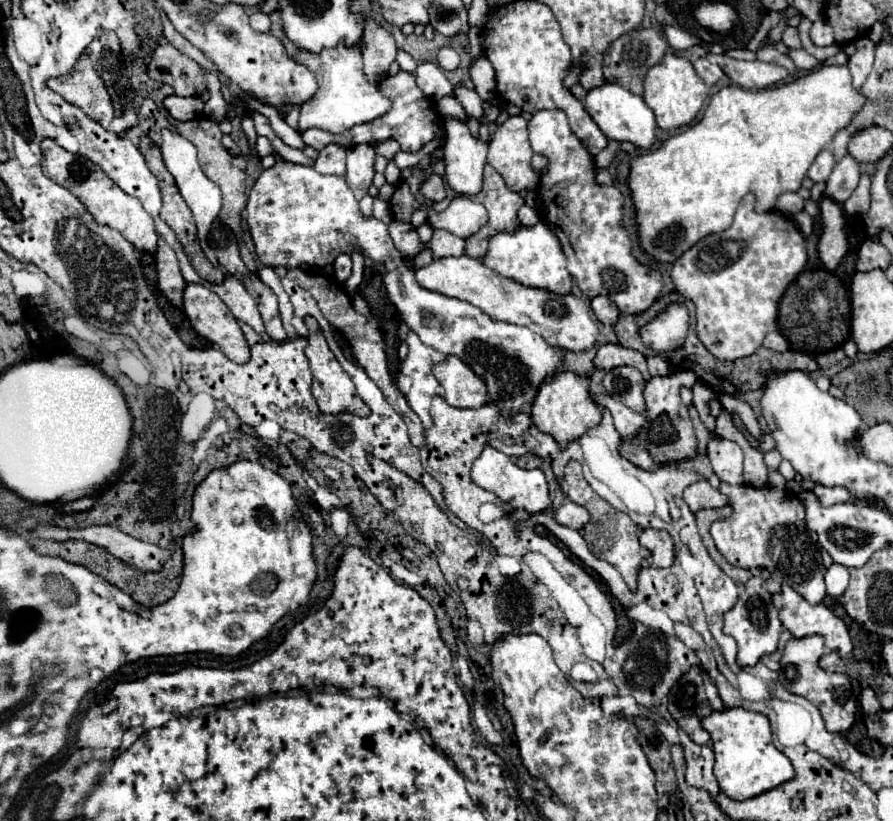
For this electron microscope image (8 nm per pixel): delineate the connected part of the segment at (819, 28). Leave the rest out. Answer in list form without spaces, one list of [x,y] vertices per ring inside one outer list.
[[[820,19],[820,21],[814,21],[812,23],[812,29],[810,29],[810,39],[814,45],[818,47],[826,47],[826,45],[832,45],[836,39],[834,39],[834,31],[830,27],[828,21]]]

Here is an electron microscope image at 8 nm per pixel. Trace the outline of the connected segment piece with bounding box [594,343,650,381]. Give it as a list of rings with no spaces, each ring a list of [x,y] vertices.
[[[604,343],[604,345],[600,345],[600,349],[598,349],[596,357],[594,357],[594,367],[608,371],[608,369],[618,367],[618,365],[632,365],[632,367],[636,367],[644,375],[646,381],[650,381],[646,357],[640,351],[622,347],[618,343]]]

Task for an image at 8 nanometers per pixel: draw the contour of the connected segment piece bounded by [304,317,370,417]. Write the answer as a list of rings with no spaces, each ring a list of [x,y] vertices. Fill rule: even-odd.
[[[304,317],[304,323],[306,327],[310,329],[310,335],[308,335],[308,347],[306,347],[306,357],[310,359],[310,369],[312,369],[312,375],[314,375],[314,383],[312,383],[312,395],[320,407],[322,413],[354,413],[354,415],[360,415],[360,417],[366,417],[370,413],[368,405],[358,397],[356,389],[354,389],[354,383],[350,379],[350,375],[342,369],[342,365],[336,361],[334,353],[330,351],[324,335],[322,335],[322,329],[318,325],[318,321],[314,317]]]

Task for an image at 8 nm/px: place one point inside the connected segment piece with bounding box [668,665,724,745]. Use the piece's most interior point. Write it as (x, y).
(694, 696)

